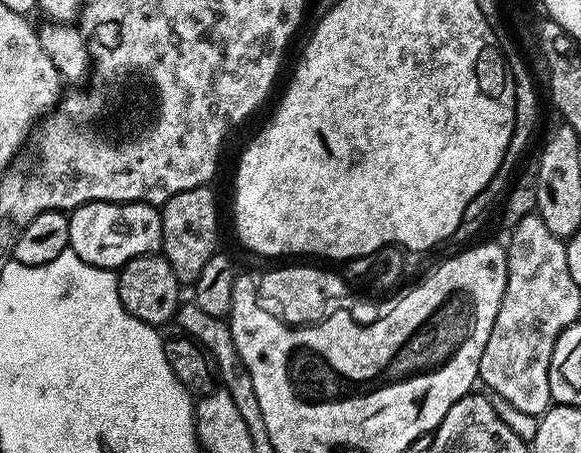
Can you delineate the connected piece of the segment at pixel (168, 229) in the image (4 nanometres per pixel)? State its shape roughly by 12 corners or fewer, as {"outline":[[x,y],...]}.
{"outline":[[213,187],[161,205],[161,255],[179,285],[216,255]]}

